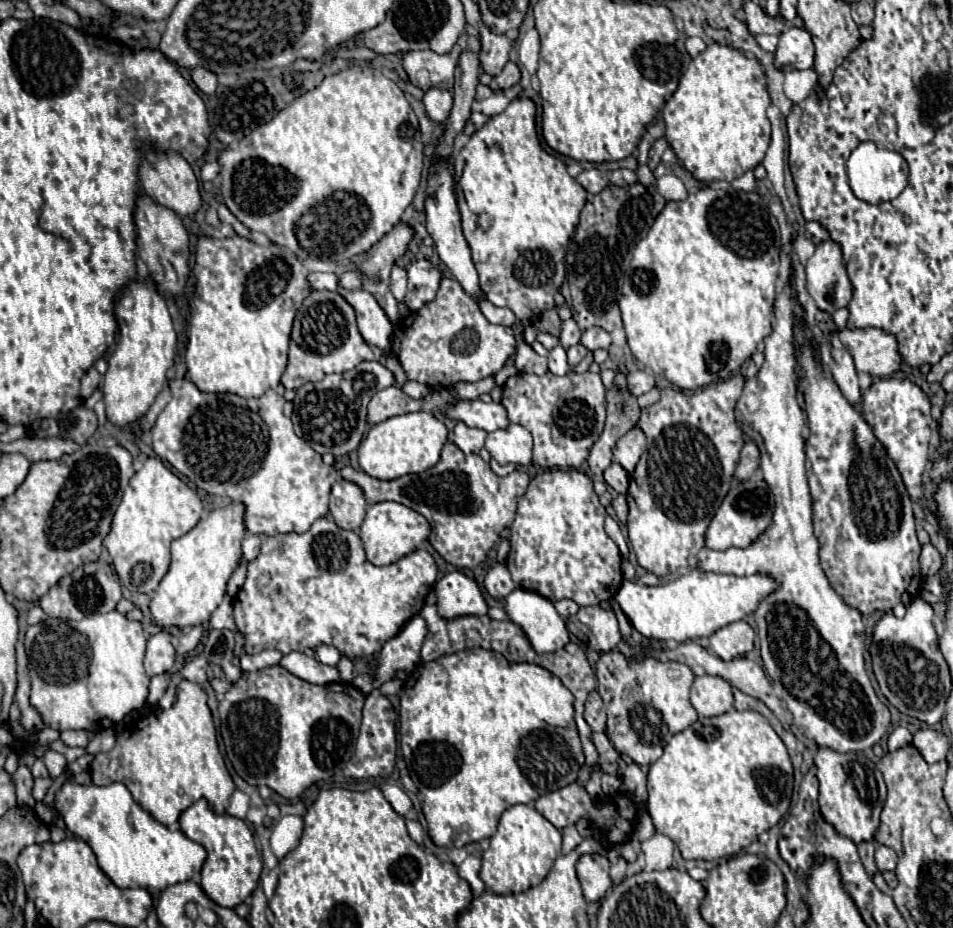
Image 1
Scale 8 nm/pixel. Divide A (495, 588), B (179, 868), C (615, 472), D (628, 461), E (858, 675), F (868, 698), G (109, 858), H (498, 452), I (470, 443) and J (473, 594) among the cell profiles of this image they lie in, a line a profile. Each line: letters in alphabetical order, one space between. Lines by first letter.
A
B G
C
D
E F
H
I
J

